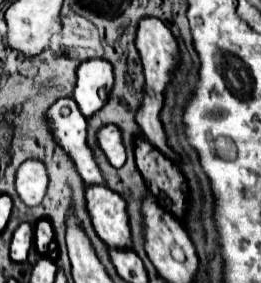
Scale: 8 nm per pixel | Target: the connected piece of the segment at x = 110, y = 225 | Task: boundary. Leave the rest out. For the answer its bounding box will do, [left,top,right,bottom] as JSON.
[87,186,133,250]

